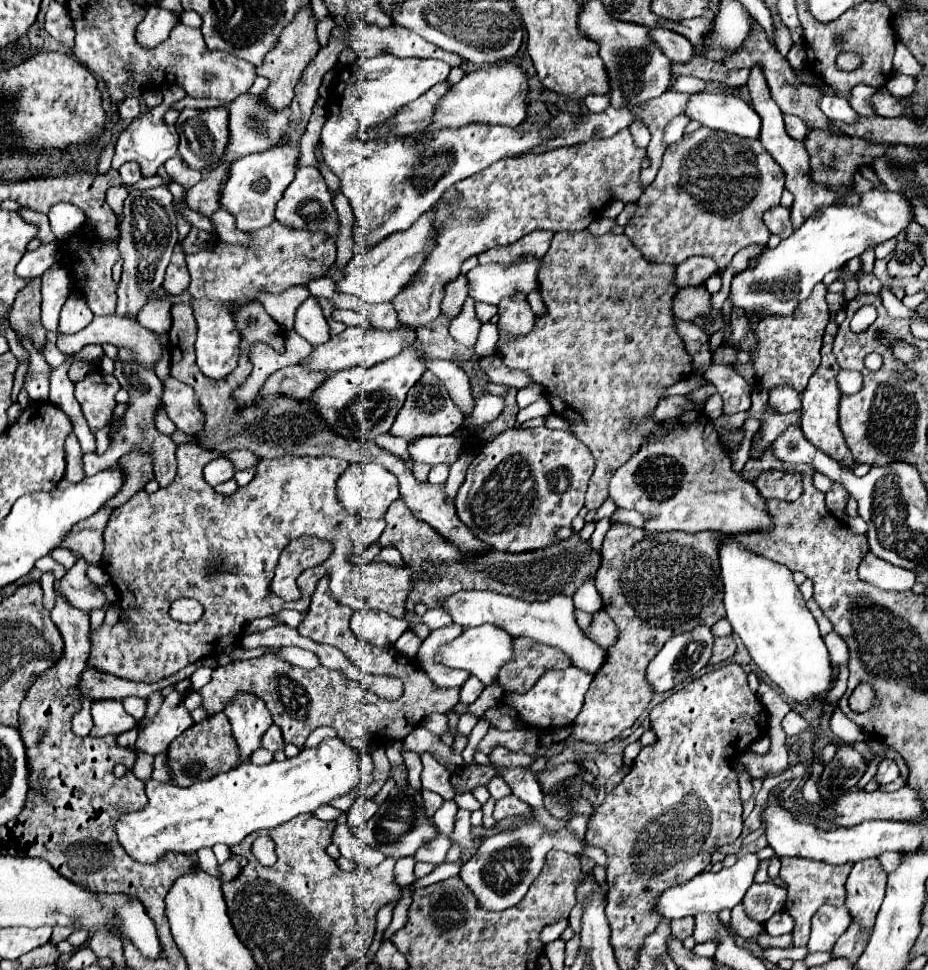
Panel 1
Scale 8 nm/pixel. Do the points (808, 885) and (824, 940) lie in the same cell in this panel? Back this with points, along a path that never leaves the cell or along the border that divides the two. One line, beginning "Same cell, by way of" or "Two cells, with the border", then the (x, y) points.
Two cells, with the border (807, 946), (811, 934), (811, 921), (814, 917), (814, 914), (816, 914), (816, 912), (822, 906), (825, 905), (832, 905), (837, 907), (845, 905)

